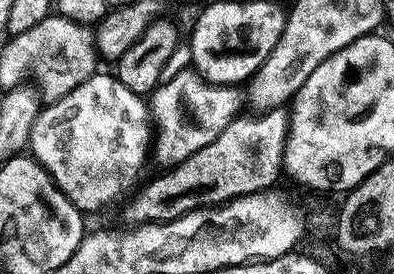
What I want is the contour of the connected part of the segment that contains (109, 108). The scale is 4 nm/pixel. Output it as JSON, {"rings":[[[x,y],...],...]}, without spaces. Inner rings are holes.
{"rings":[[[93,74],[90,80],[74,88],[65,98],[45,105],[45,110],[43,107],[32,122],[31,157],[48,171],[60,191],[81,212],[100,210],[110,205],[119,194],[127,195],[141,181],[140,169],[144,166],[144,157],[150,154],[149,103],[141,95],[130,92],[119,78],[108,74]]]}

